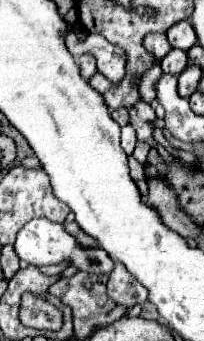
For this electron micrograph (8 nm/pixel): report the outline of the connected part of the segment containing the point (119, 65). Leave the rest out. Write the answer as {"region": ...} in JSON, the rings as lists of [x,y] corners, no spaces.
{"region":[[[74,31],[64,33],[64,43],[72,55],[82,55],[82,53],[94,55],[98,61],[98,73],[108,77],[112,85],[118,85],[124,79],[126,73],[124,49],[108,43],[100,35],[88,35],[84,41],[80,41]]]}

